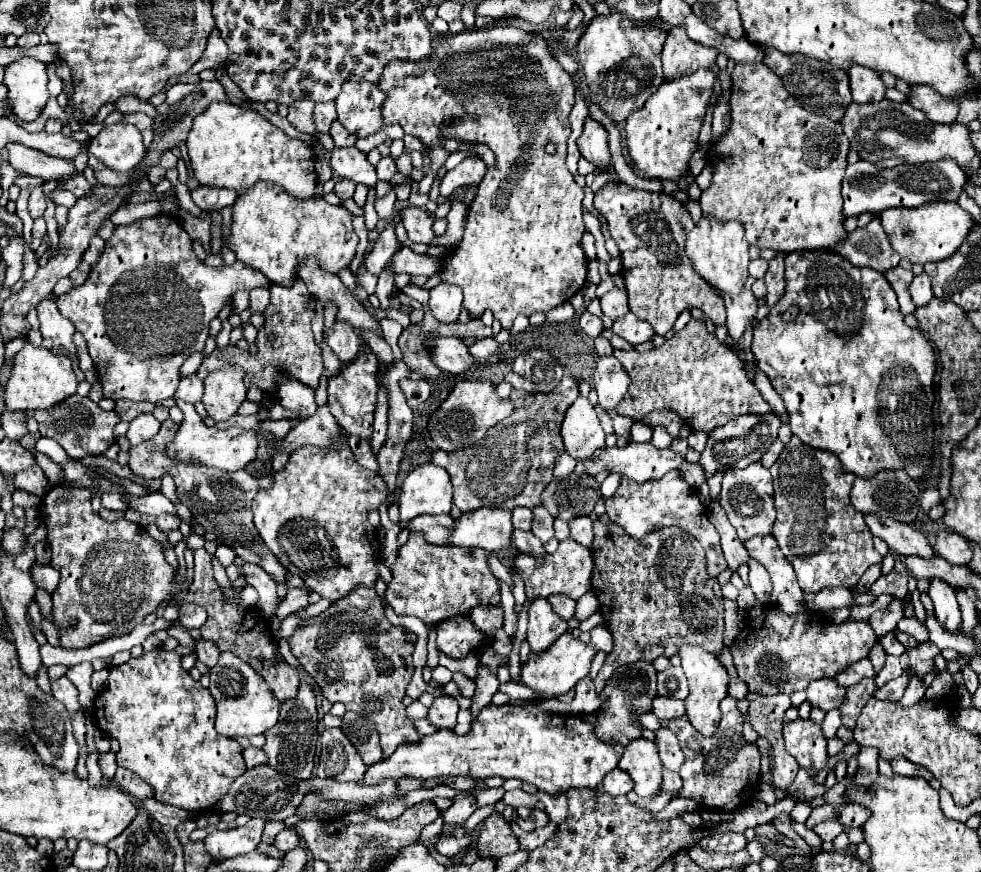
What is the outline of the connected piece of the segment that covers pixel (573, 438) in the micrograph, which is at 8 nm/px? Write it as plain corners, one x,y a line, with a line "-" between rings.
578,396
568,408
562,422
562,438
566,452
576,460
588,460
596,450
606,448
606,434
588,398

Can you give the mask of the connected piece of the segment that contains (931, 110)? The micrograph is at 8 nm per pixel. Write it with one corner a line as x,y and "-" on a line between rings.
910,86
908,104
922,110
930,122
934,124
952,124
958,116
958,100
946,100
946,96
938,96
934,88

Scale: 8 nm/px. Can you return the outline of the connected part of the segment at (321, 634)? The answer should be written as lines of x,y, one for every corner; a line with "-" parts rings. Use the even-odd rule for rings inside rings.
358,586
354,588
354,592
350,592
350,596
346,596
346,600
332,602
332,606
324,610
320,616
304,618
302,626
296,628
296,632
288,638
288,642
292,646
292,654
298,658
302,668
316,680
324,698
328,698
332,704
342,702
346,710
358,712
376,724
386,758
400,744
420,740
420,734
414,730
414,724
406,718
406,708
402,704
404,690
414,674
412,666
414,644
406,640
406,632
402,628
396,628
388,622
382,598
376,594
374,588

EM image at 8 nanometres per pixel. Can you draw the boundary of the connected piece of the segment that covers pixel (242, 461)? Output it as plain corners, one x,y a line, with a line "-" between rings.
176,400
176,406
184,412
184,424
179,426
174,442
168,446
168,456
172,460
182,460
182,462
200,462
204,466
214,466
220,470
242,470
250,466
258,454
258,436
252,430
244,430
241,427
231,427
228,430
218,430
212,426
209,427
196,414
192,404
186,404
184,400

